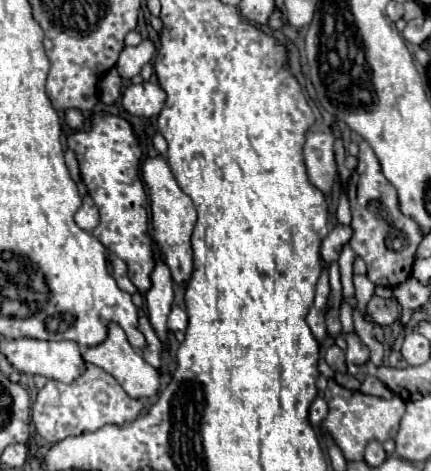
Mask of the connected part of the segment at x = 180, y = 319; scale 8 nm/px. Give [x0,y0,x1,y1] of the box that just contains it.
[168,305,188,331]

